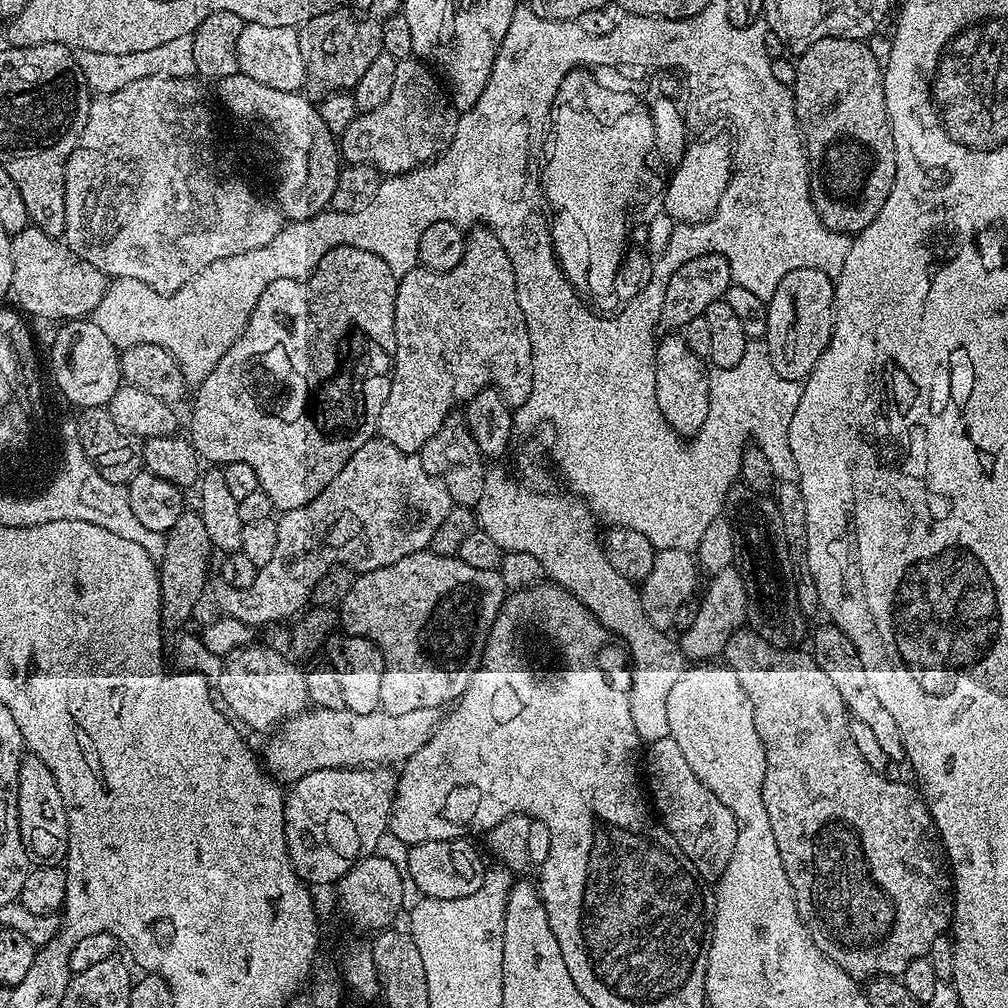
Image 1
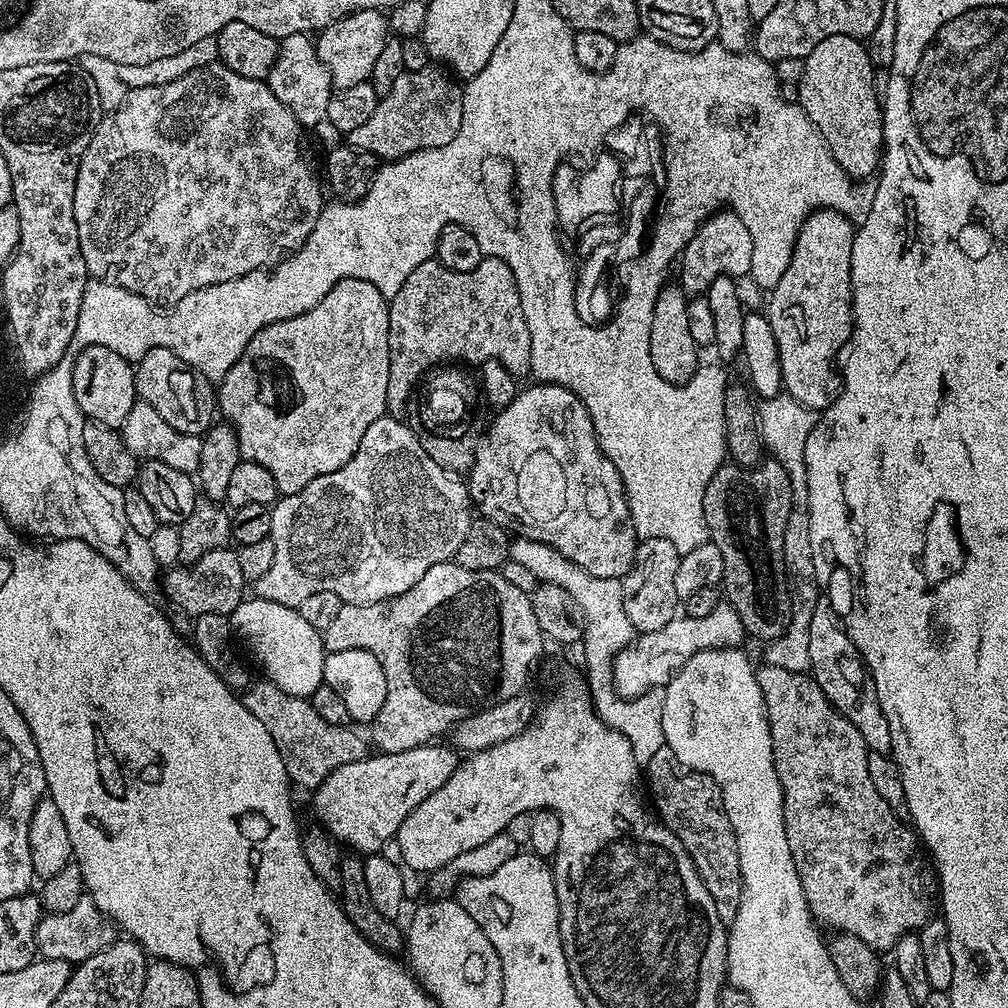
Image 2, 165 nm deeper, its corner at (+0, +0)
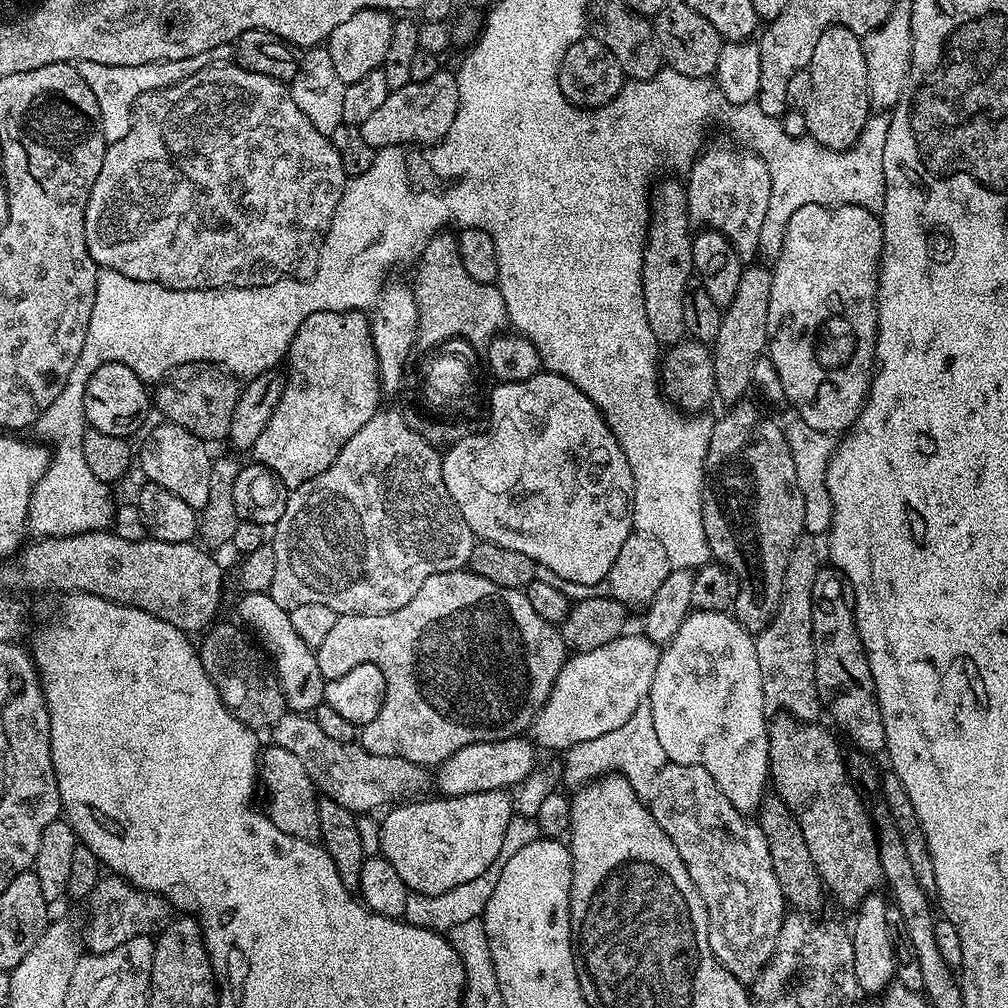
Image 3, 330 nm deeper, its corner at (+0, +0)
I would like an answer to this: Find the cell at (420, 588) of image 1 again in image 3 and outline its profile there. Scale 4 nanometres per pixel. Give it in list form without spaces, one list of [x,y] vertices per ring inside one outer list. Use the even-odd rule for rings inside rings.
[[[470,570],[458,572],[443,572],[434,574],[422,582],[422,590],[393,612],[386,614],[374,614],[373,616],[346,616],[337,615],[330,635],[322,641],[322,646],[314,649],[318,662],[318,669],[321,670],[322,678],[327,682],[334,678],[342,678],[342,674],[354,670],[354,666],[363,664],[373,664],[382,670],[386,678],[386,694],[382,702],[382,710],[378,710],[378,718],[374,722],[363,725],[358,732],[358,743],[361,748],[365,748],[370,754],[382,754],[383,756],[393,756],[394,758],[406,758],[406,762],[414,762],[425,766],[439,766],[462,746],[470,746],[476,742],[494,742],[495,740],[505,740],[511,736],[519,736],[527,733],[532,727],[536,713],[548,701],[550,690],[562,670],[564,661],[568,659],[570,652],[560,636],[560,629],[555,624],[546,622],[534,611],[534,606],[530,606],[527,595],[519,588],[503,588],[494,586],[494,582],[486,582],[478,574]]]

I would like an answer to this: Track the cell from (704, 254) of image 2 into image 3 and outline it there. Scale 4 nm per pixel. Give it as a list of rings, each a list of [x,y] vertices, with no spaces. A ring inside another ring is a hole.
[[[705,147],[687,169],[688,219],[704,230],[723,234],[734,246],[741,261],[752,262],[760,251],[762,222],[770,206],[770,170],[751,150]]]

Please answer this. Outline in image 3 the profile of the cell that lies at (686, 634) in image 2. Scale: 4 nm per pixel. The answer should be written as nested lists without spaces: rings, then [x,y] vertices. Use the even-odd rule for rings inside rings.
[[[622,634],[598,650],[569,655],[564,661],[548,701],[536,713],[530,729],[531,739],[541,749],[567,750],[578,742],[602,738],[602,734],[618,730],[647,701],[661,649],[643,634],[628,635]]]

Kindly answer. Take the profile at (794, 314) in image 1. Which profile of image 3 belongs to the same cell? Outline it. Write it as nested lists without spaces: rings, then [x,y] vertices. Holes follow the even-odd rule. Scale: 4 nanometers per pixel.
[[[807,204],[798,206],[794,214],[790,214],[790,222],[784,227],[782,250],[771,265],[772,285],[768,299],[768,347],[766,356],[772,360],[774,370],[782,382],[785,398],[796,411],[795,415],[806,426],[814,426],[814,430],[822,430],[829,434],[843,434],[851,428],[858,414],[868,399],[868,389],[872,387],[872,374],[876,366],[876,285],[880,271],[880,255],[884,249],[884,226],[877,213],[853,204]]]

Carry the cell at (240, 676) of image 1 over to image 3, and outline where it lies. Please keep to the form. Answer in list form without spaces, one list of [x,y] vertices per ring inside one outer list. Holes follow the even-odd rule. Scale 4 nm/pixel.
[[[285,711],[282,718],[270,729],[271,743],[282,750],[290,750],[297,758],[302,758],[302,766],[306,766],[306,774],[310,774],[313,784],[327,799],[338,802],[338,806],[346,806],[346,810],[357,814],[372,812],[375,808],[383,809],[385,806],[395,806],[401,802],[411,802],[423,797],[427,788],[434,784],[434,776],[425,765],[406,762],[406,758],[394,758],[382,754],[370,754],[359,743],[343,744],[334,742],[318,726],[318,722],[311,715]]]

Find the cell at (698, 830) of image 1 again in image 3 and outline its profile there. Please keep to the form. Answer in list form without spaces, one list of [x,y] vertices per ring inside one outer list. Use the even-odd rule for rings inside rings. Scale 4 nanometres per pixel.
[[[665,763],[658,778],[654,778],[650,795],[650,807],[658,826],[662,826],[662,830],[666,830],[666,838],[674,842],[682,862],[686,862],[686,870],[694,886],[698,886],[698,894],[702,894],[708,915],[710,950],[717,962],[730,974],[734,974],[734,978],[741,980],[745,986],[751,985],[760,977],[761,970],[768,965],[774,954],[778,930],[786,915],[782,886],[778,886],[778,878],[774,878],[766,838],[759,823],[752,821],[751,824],[748,821],[751,819],[737,810],[730,798],[722,794],[722,790],[718,790],[718,782],[714,782],[714,778],[710,778],[702,766]]]

